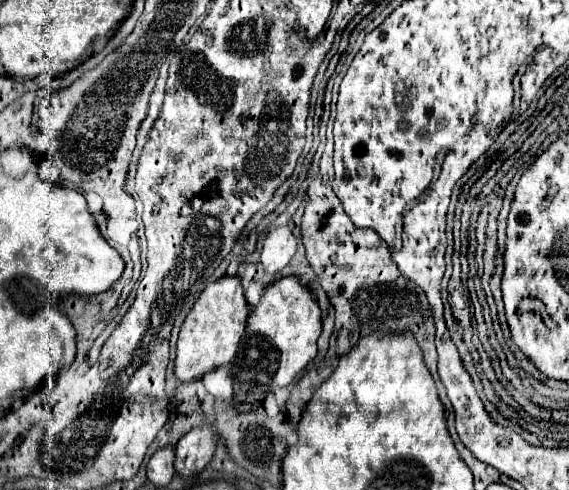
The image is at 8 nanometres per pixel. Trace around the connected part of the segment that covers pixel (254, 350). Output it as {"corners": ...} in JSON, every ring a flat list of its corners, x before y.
{"corners":[[283,277,273,283,269,283,261,295,261,301,253,307,247,329,239,341,239,351,233,361,233,403,239,411,253,411,257,405,263,403,267,393,289,385,299,371,307,367,307,363,317,355,317,339,321,335,321,309,311,297,309,289,299,283,297,277]]}

